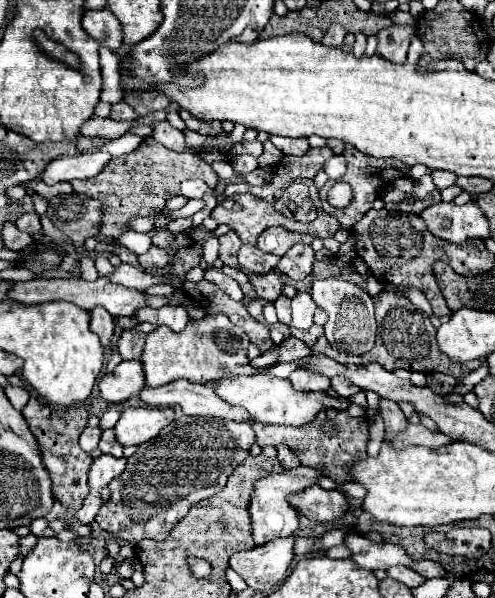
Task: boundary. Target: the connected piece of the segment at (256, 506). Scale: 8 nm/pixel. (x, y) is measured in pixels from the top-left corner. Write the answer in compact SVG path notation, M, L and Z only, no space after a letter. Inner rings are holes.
M297 466L297 468L291 468L291 470L283 470L279 474L269 474L269 476L253 482L251 500L249 500L247 510L249 510L249 516L251 516L255 546L261 546L261 542L269 542L269 538L289 536L297 530L299 516L293 510L293 506L289 506L289 502L285 500L285 494L287 492L299 492L299 490L315 484L317 476L321 476L321 472L307 468L307 466Z

